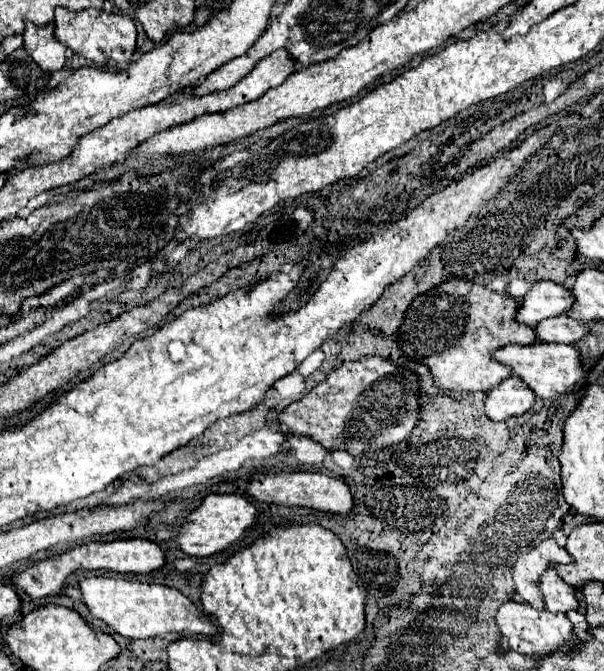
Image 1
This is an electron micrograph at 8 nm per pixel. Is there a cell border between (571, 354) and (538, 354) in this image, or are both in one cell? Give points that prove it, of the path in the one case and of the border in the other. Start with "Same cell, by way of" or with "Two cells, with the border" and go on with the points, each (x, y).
Same cell, by way of (540, 353)

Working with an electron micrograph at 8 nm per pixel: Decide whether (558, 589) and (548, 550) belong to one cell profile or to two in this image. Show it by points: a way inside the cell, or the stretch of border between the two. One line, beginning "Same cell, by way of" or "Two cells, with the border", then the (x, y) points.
Two cells, with the border (544, 610), (542, 594), (540, 594), (538, 590), (538, 580), (541, 578), (541, 575), (543, 575), (543, 573), (550, 568)

